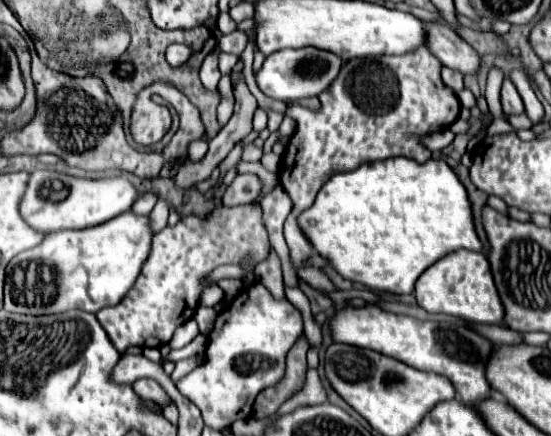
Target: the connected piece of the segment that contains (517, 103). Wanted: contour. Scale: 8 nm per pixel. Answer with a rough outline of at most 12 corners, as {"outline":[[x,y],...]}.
{"outline":[[511,79],[503,81],[501,103],[507,115],[523,113],[523,101]]}

